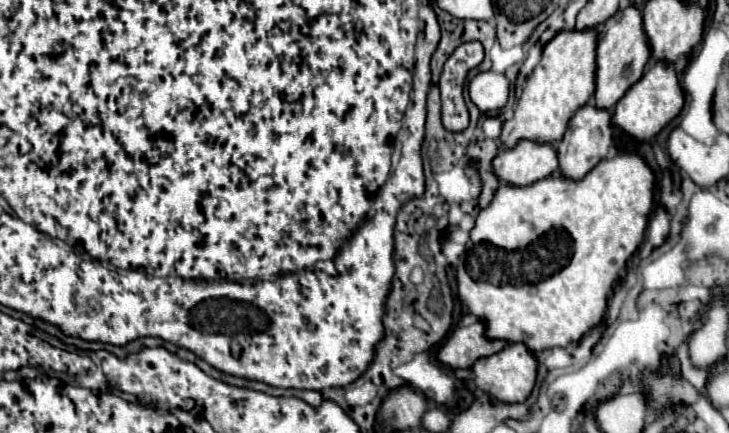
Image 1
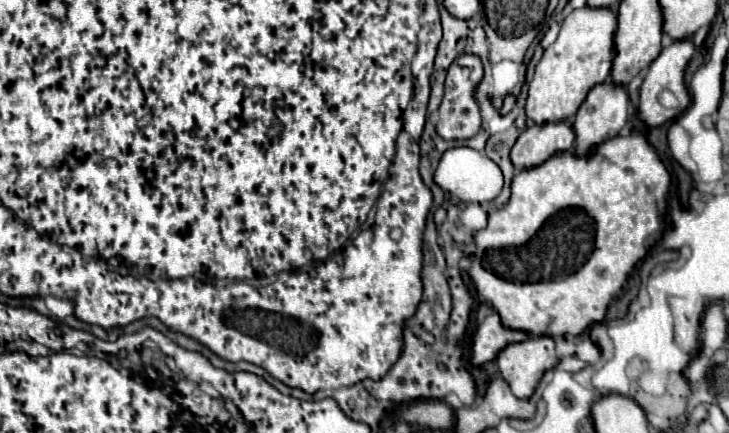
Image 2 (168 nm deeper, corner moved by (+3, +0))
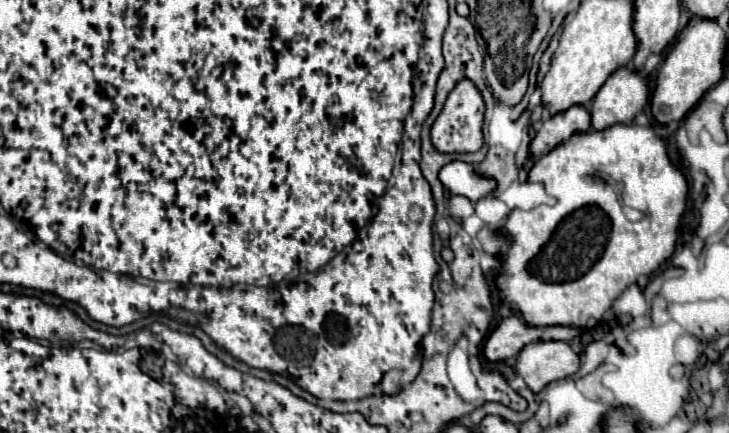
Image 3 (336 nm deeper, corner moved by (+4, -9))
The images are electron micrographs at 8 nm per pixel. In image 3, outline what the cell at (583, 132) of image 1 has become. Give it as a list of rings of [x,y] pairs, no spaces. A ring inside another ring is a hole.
[[[631,67],[615,71],[595,95],[589,113],[591,127],[603,131],[615,123],[631,123],[645,107],[649,95],[647,81]]]

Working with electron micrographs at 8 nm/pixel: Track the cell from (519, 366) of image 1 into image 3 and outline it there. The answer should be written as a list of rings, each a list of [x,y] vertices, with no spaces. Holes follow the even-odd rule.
[[[565,341],[529,343],[515,361],[515,373],[533,393],[539,393],[551,381],[573,375],[577,369],[579,355]]]

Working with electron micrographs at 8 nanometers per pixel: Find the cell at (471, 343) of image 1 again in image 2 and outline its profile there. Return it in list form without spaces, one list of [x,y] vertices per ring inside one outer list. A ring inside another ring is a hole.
[[[490,314],[478,328],[476,336],[472,336],[472,364],[480,366],[486,362],[492,362],[500,350],[504,350],[508,344],[522,342],[530,338],[528,332],[522,330],[510,330],[500,322],[498,314]]]

